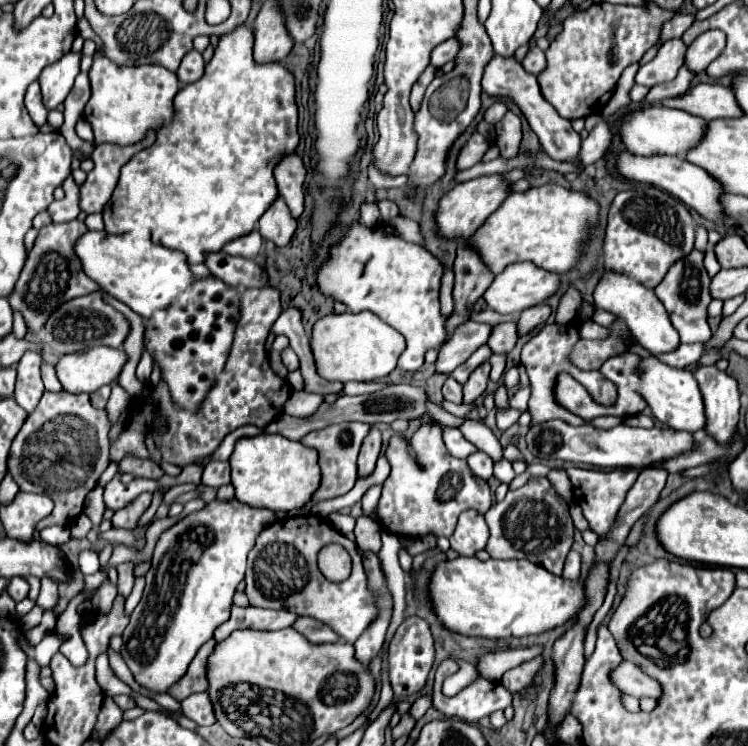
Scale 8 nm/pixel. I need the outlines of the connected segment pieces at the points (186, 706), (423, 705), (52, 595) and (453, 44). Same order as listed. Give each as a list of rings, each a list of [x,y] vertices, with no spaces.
[[[193,693],[181,701],[181,711],[185,717],[193,719],[197,725],[213,725],[215,715],[207,693]]]
[[[425,693],[423,697],[419,697],[413,705],[411,705],[411,715],[415,717],[415,719],[421,719],[423,717],[423,713],[431,707],[431,701],[433,701],[433,693]]]
[[[43,577],[41,581],[41,593],[37,597],[37,605],[43,609],[43,611],[49,611],[53,607],[57,607],[59,603],[59,589],[57,589],[57,583],[55,581],[47,581],[47,577]]]
[[[447,39],[447,41],[439,43],[439,45],[431,51],[431,65],[437,67],[437,69],[443,67],[445,63],[449,63],[449,61],[455,59],[457,51],[459,51],[459,43],[457,43],[457,39]]]

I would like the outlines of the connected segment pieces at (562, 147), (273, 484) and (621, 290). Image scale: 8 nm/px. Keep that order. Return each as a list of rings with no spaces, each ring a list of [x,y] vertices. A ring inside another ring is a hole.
[[[493,57],[489,61],[489,65],[485,67],[485,73],[483,73],[483,91],[487,95],[503,95],[503,97],[511,97],[519,109],[523,111],[523,115],[527,117],[531,129],[537,133],[545,153],[555,159],[555,161],[573,161],[579,153],[579,145],[581,145],[581,137],[579,133],[573,131],[571,127],[571,121],[569,119],[563,119],[559,117],[559,113],[555,113],[555,109],[551,105],[547,105],[547,101],[543,99],[541,95],[541,89],[537,85],[537,77],[527,73],[525,69],[521,69],[521,65],[515,61],[515,57],[511,59],[505,59],[505,57]]]
[[[261,433],[255,437],[241,437],[235,443],[229,463],[235,497],[249,507],[265,507],[271,511],[301,509],[311,499],[321,481],[315,449],[309,449],[297,441],[289,441],[283,435]]]
[[[605,271],[595,285],[593,299],[599,309],[605,309],[605,311],[621,317],[625,321],[627,329],[631,331],[631,335],[635,337],[635,341],[639,345],[643,345],[647,351],[651,351],[651,355],[673,351],[679,345],[679,335],[675,333],[675,327],[671,325],[671,321],[663,309],[663,303],[655,297],[655,291],[651,291],[645,285],[639,285],[639,281],[629,279],[627,275],[617,273],[617,271]]]

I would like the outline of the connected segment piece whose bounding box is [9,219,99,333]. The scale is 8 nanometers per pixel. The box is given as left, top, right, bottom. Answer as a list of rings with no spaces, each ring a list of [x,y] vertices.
[[[71,221],[71,223],[51,223],[47,227],[43,227],[35,239],[35,245],[29,253],[29,259],[21,271],[21,277],[13,289],[13,293],[9,295],[9,303],[13,309],[21,311],[27,325],[39,333],[43,327],[43,321],[47,321],[51,309],[55,309],[57,305],[61,305],[65,299],[71,297],[79,297],[83,293],[91,293],[97,291],[99,285],[95,281],[91,281],[79,265],[79,259],[73,253],[73,245],[79,239],[79,235],[87,231],[85,223],[81,221]]]

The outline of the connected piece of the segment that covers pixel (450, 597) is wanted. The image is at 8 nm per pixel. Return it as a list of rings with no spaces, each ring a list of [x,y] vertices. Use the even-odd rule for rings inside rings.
[[[459,557],[439,563],[431,579],[431,597],[435,613],[445,627],[463,635],[487,639],[547,633],[575,621],[587,603],[585,583],[581,579],[563,579],[527,559],[479,561],[477,557]]]

